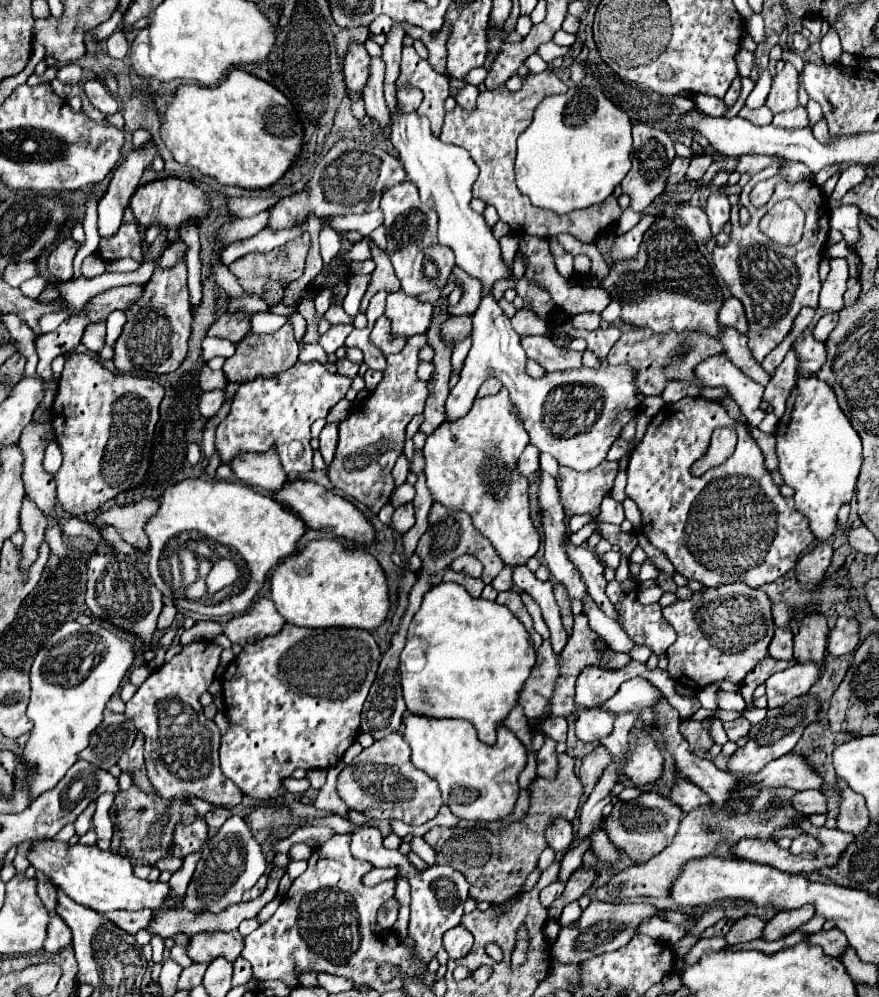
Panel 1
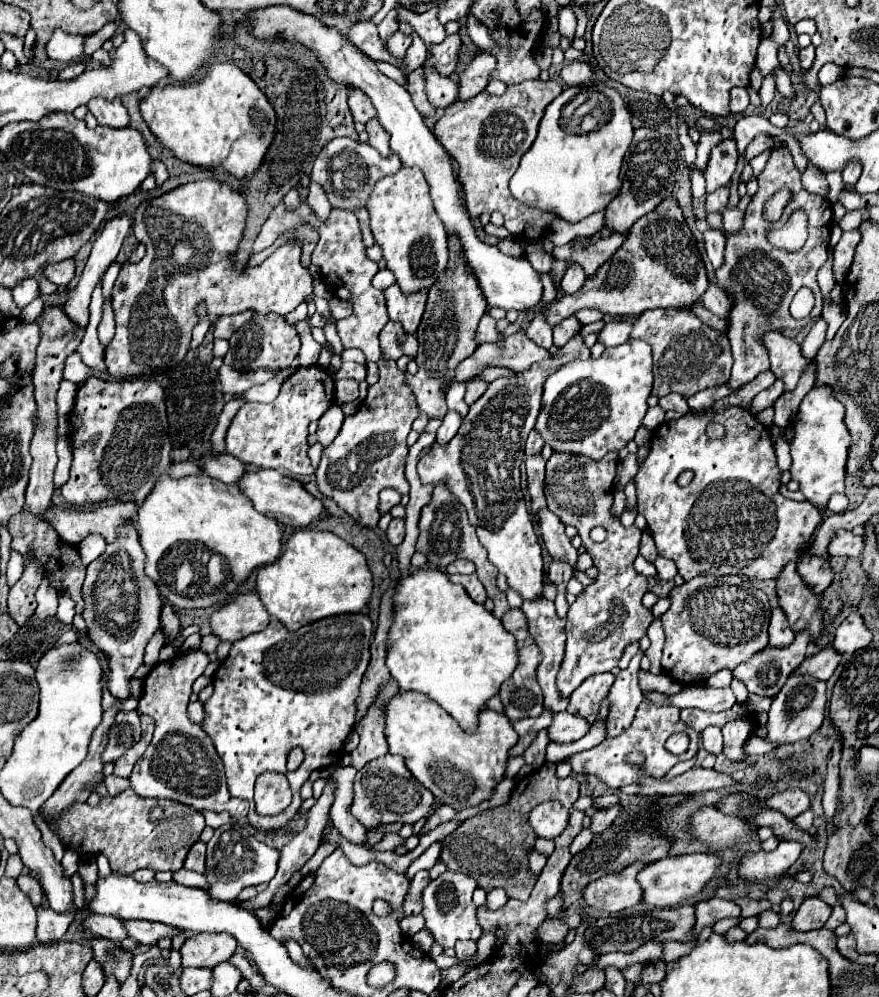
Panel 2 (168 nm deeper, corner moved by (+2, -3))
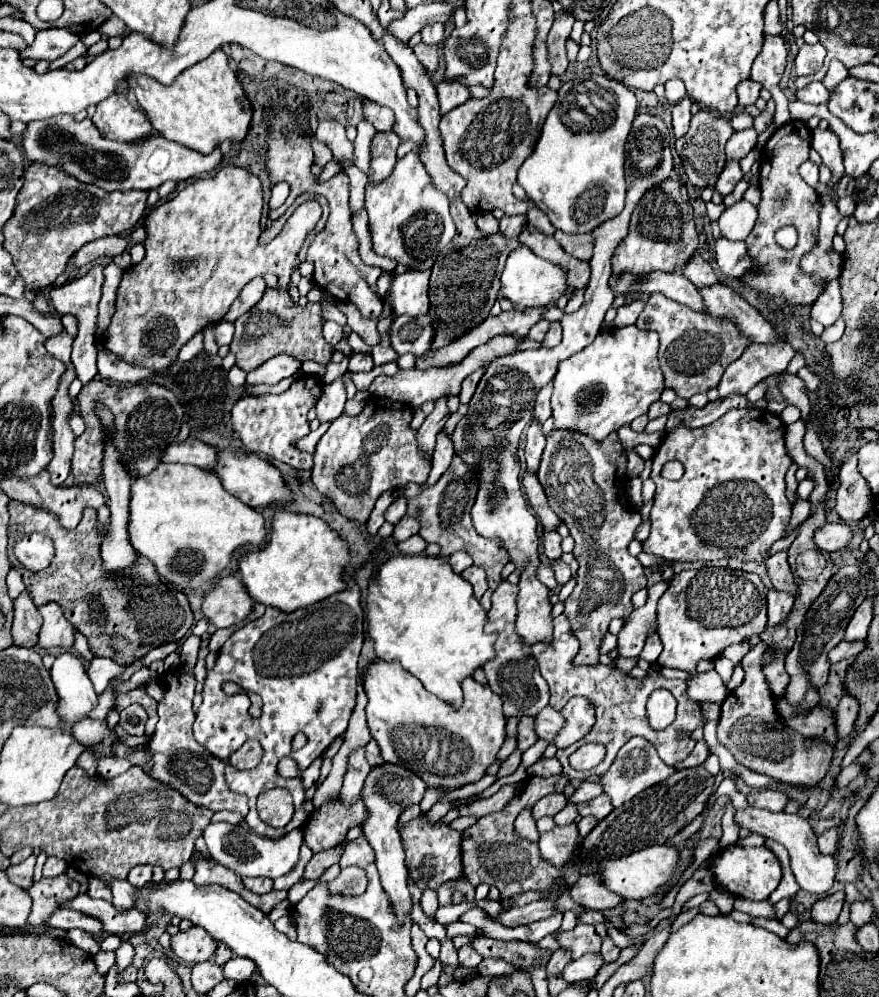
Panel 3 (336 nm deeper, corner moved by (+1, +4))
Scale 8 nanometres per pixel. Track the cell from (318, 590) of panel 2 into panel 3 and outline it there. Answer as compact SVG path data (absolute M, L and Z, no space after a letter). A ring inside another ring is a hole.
M277 510L271 520L269 542L259 550L241 556L239 572L241 582L253 600L265 606L275 606L283 612L293 612L345 590L343 574L347 562L347 544L327 526L327 522L309 514Z

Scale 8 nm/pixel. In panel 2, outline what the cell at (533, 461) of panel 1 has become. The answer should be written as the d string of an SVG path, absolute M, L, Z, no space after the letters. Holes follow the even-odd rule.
M530 431L530 435L528 435L528 441L526 441L526 457L540 455L542 447L544 447L544 441L542 441L542 437L540 437L536 431Z

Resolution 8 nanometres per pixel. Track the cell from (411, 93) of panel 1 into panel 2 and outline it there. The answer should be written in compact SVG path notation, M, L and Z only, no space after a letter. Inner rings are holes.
M414 35L414 41L408 49L408 53L404 55L404 67L398 65L398 69L407 77L411 71L414 71L416 67L422 67L424 65L424 59L426 59L426 43L422 43L422 39L418 39L418 35Z

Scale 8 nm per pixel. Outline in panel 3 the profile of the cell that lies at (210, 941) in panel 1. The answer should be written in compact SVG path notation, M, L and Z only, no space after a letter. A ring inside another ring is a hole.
M191 926L189 930L171 936L171 950L181 962L197 964L209 960L215 954L217 944L207 932L203 932L203 928Z

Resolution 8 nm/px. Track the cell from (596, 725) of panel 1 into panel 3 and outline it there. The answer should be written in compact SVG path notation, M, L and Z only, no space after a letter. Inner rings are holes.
M551 706L543 708L535 716L535 734L537 734L537 738L543 738L543 740L551 742L557 736L559 728L563 728L563 716L561 716L561 712L553 710Z

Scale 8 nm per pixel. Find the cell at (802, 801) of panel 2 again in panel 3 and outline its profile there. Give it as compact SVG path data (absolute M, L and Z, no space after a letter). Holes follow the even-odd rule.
M759 790L753 794L747 794L747 802L749 802L749 806L755 806L755 808L781 812L787 806L789 798L777 790Z

